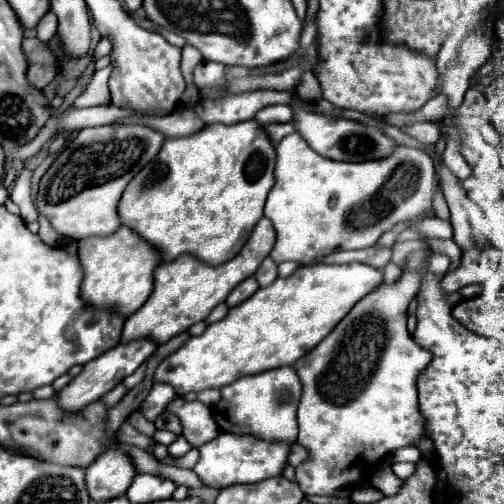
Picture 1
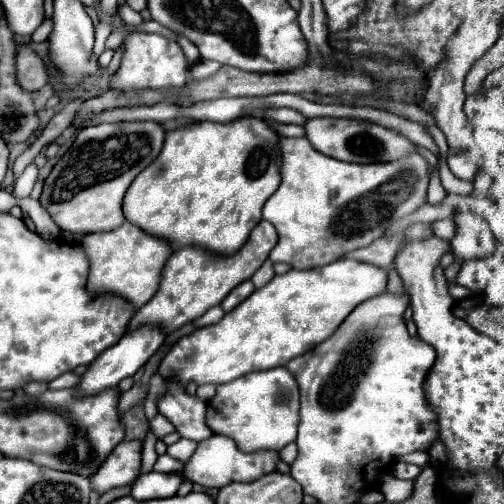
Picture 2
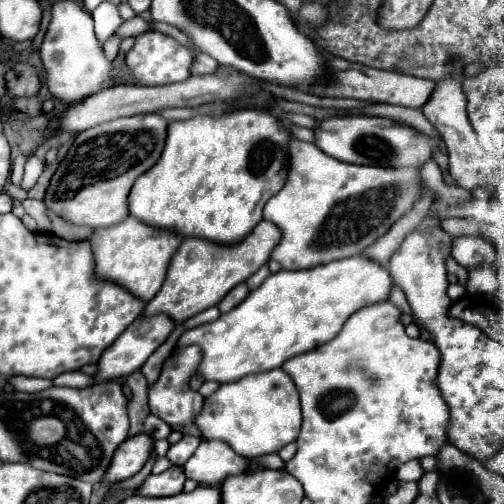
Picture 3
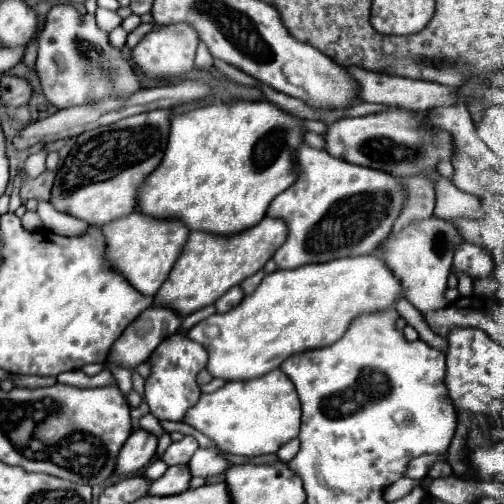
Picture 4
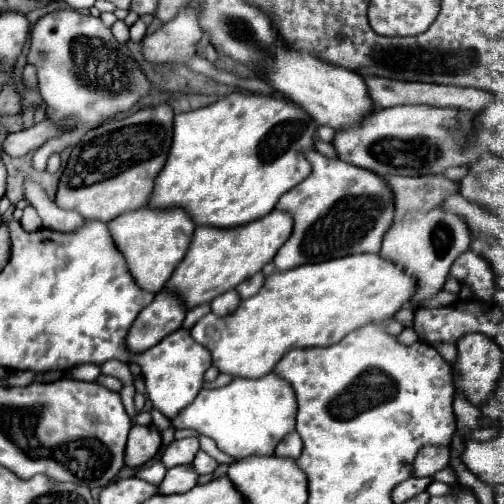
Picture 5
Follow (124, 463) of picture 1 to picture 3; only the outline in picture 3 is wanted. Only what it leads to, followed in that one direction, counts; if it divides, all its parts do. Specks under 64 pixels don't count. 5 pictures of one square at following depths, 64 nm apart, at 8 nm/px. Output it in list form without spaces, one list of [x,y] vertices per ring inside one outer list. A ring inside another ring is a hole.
[[[142,432],[142,434],[130,436],[126,442],[118,446],[104,480],[120,482],[120,480],[132,478],[146,464],[152,448],[154,448],[154,440],[148,434]]]

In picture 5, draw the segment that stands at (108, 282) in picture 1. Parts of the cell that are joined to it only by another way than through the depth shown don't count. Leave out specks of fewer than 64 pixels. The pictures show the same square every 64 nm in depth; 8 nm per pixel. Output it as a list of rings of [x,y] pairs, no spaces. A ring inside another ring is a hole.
[[[148,206],[120,214],[108,226],[114,236],[114,242],[118,244],[118,250],[126,256],[128,268],[136,278],[138,286],[154,294],[166,286],[174,268],[186,256],[186,250],[192,242],[192,234],[196,228],[194,220],[184,208],[162,210],[162,208],[148,208]]]

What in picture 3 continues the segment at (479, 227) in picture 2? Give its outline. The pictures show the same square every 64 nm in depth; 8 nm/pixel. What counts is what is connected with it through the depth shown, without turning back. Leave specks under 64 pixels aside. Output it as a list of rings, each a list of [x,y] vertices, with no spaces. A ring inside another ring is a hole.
[[[462,236],[452,244],[452,258],[464,268],[490,266],[496,260],[496,250],[480,236]]]

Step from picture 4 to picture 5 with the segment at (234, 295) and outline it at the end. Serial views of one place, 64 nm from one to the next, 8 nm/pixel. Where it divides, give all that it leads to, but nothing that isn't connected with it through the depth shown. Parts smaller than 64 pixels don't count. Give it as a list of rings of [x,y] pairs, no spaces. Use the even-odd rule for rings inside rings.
[[[230,290],[230,292],[224,292],[218,298],[214,298],[210,302],[210,308],[216,316],[228,316],[230,312],[234,312],[238,308],[238,304],[240,304],[240,296],[236,296],[236,292]]]

